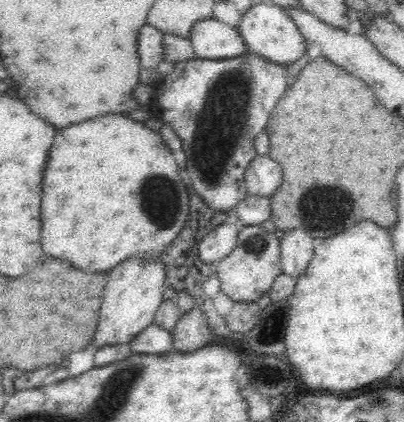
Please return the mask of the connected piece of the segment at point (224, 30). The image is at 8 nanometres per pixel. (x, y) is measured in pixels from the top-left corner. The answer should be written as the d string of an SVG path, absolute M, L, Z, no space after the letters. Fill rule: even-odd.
M214 18L197 21L187 38L196 59L226 59L248 51L236 27Z

